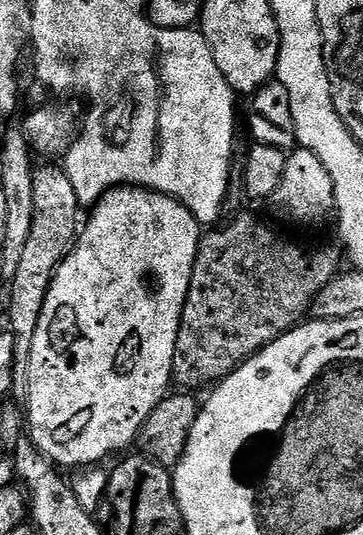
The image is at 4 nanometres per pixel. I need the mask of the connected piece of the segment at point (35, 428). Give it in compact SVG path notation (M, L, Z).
M120 187L110 189L90 210L91 218L82 226L76 236L74 245L68 255L56 267L55 276L48 287L44 306L41 307L40 321L36 334L33 335L32 354L29 355L28 403L25 408L25 425L29 430L32 443L56 466L64 470L78 470L80 467L95 467L105 460L110 453L122 454L126 445L136 444L141 423L149 419L149 415L168 396L173 385L173 355L177 343L179 320L183 314L183 304L189 291L189 283L193 275L193 267L197 259L201 226L191 212L179 201L167 197L164 193L153 193L150 189Z

